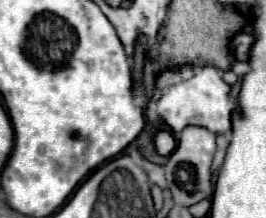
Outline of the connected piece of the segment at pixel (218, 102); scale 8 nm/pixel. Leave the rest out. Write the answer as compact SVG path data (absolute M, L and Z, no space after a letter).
M207 66L207 76L193 76L181 84L169 86L157 102L157 116L173 132L173 136L179 136L179 132L189 124L205 126L213 134L231 132L231 116L237 112L237 104L229 96L229 90L229 84L221 78L221 70Z

